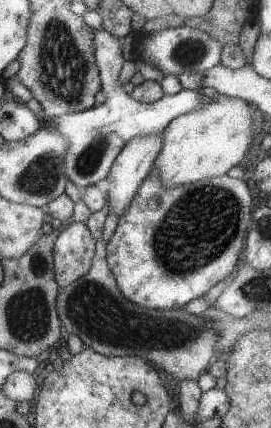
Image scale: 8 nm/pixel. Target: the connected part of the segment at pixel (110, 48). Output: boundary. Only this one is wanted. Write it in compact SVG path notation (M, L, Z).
M95 30L96 56L102 75L104 90L107 92L106 101L95 108L71 113L51 120L52 124L67 138L67 154L65 164L68 178L75 186L89 188L107 179L123 148L137 136L162 134L170 122L178 116L201 110L205 106L204 97L200 91L183 89L174 95L164 95L161 100L152 103L139 102L131 93L125 92L119 80L125 57L123 56L124 42L112 36L105 30Z

